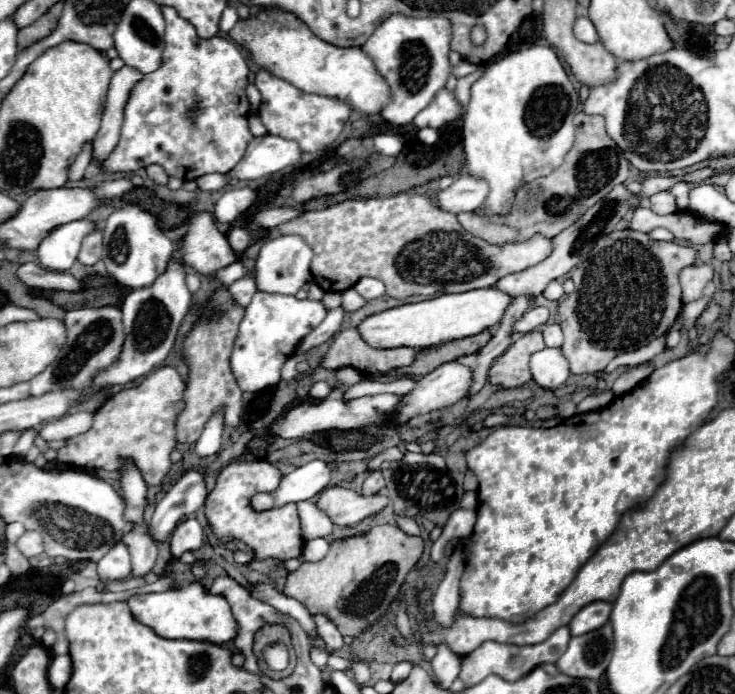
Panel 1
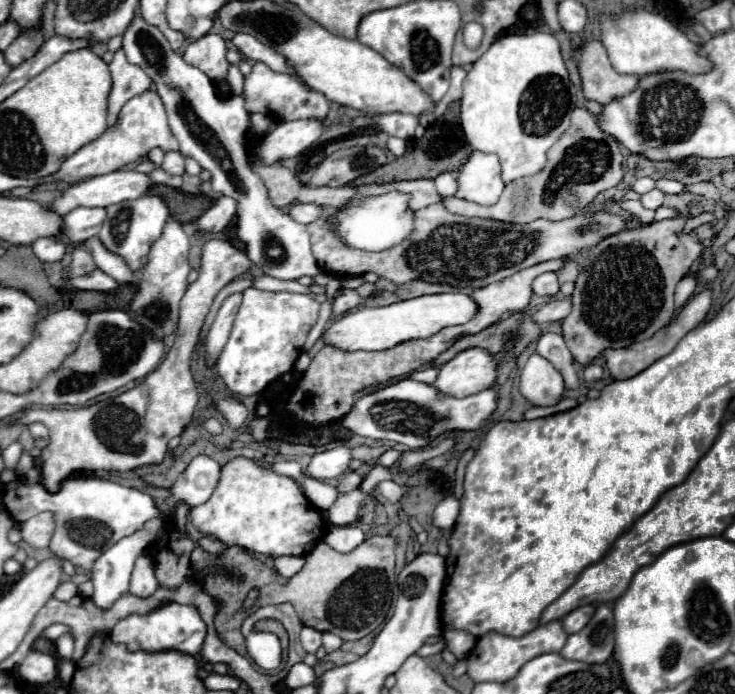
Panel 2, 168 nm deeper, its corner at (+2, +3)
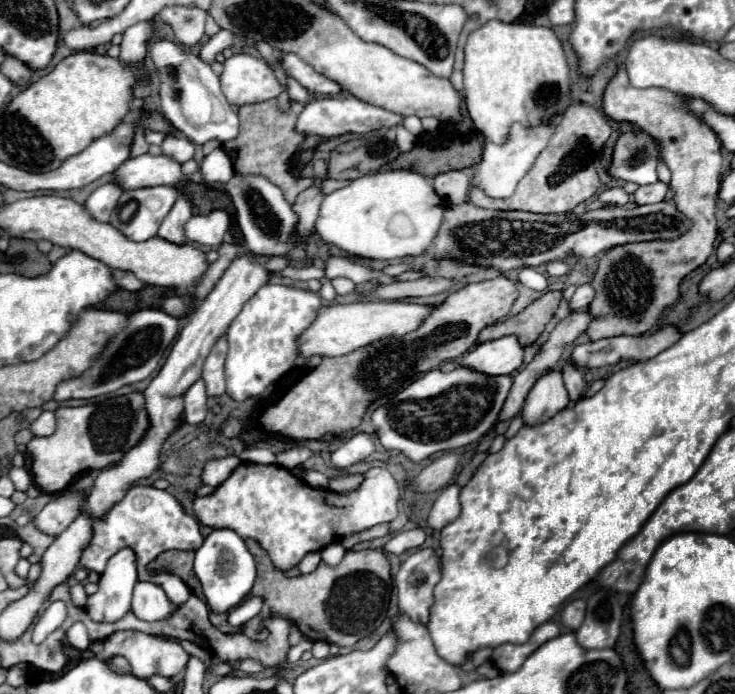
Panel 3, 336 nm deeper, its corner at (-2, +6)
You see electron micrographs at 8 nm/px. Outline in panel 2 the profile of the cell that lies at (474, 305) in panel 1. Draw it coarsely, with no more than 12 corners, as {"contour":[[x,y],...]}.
{"contour":[[465,293],[359,307],[321,337],[347,351],[381,351],[463,325]]}

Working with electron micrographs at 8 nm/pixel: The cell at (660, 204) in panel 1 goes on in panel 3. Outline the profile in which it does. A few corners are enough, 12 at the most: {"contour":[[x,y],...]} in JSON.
{"contour":[[663,182],[639,186],[633,194],[637,204],[665,200],[669,186]]}

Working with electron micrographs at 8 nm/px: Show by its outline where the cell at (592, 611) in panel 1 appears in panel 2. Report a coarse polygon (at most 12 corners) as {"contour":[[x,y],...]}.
{"contour":[[583,605],[563,617],[563,629],[579,633],[595,615],[593,605]]}

